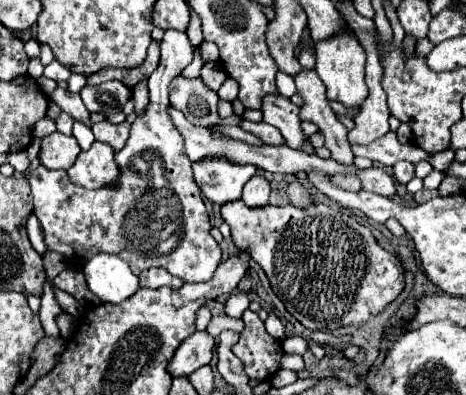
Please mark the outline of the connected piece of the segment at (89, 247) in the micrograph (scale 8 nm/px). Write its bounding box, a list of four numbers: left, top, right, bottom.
[28,32,220,282]

